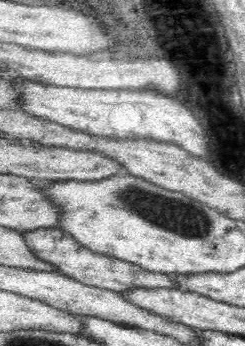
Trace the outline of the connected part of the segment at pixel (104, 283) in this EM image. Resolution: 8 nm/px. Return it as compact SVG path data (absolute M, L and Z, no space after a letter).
M59 227L27 230L22 235L31 252L35 253L35 257L50 262L57 266L58 272L85 283L87 286L113 290L118 293L137 288L137 286L141 288L178 288L177 283L173 281L170 275L149 272L132 262L93 252L79 244L71 235L65 233Z

